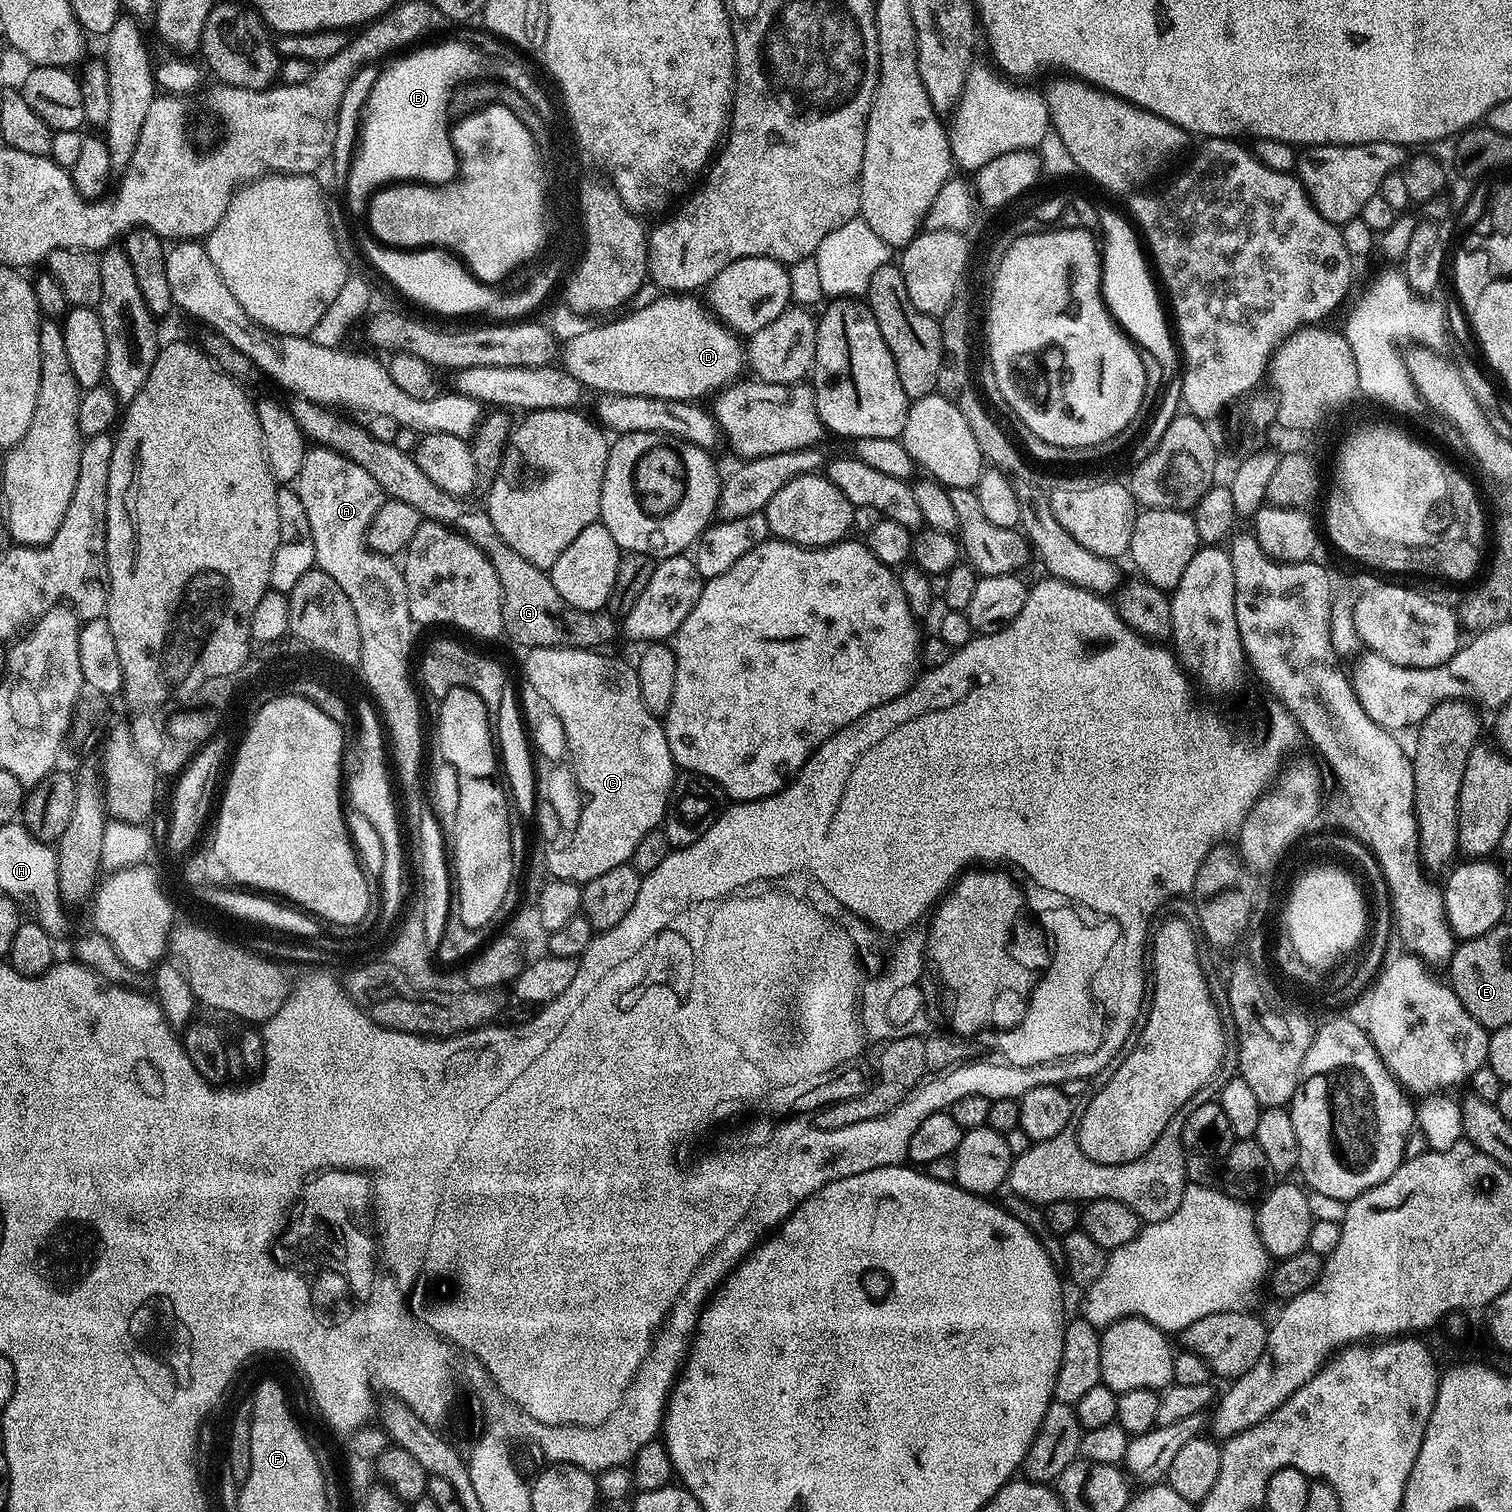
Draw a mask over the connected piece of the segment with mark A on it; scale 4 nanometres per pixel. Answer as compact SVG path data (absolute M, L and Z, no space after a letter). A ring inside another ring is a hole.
M312 446L304 453L302 470L297 474L294 487L298 498L302 498L302 507L306 509L306 518L310 518L310 534L314 534L316 567L321 568L350 598L354 614L358 618L358 630L362 634L362 654L358 671L368 683L371 699L377 709L382 706L382 692L398 692L398 686L414 686L414 680L408 675L408 659L412 656L412 639L417 629L410 614L410 598L406 590L401 565L393 557L384 556L368 545L368 527L384 505L384 489L374 478L370 470L357 464L351 456L334 448Z

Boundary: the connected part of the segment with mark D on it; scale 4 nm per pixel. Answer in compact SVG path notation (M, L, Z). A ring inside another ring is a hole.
M661 294L658 298L658 302L650 302L650 306L645 306L643 310L634 310L633 312L625 311L623 314L624 316L617 315L615 318L617 320L612 320L609 322L609 324L599 324L597 323L593 328L588 330L586 334L578 334L578 338L574 338L573 340L567 341L563 345L562 348L562 360L564 356L564 361L562 361L563 367L574 377L578 378L578 382L582 382L584 384L585 389L591 390L592 388L594 391L596 391L596 394L607 394L610 396L645 396L646 398L658 398L659 400L686 400L689 402L700 402L703 401L703 396L708 396L711 394L711 392L714 392L713 394L719 393L721 390L724 390L729 387L733 382L739 381L741 379L740 371L743 370L743 368L746 368L746 348L745 345L742 343L741 337L737 335L737 333L733 332L731 328L728 327L727 324L724 323L723 320L720 319L719 316L716 315L716 313L712 310L711 307L703 299L699 300L699 295L696 294Z

